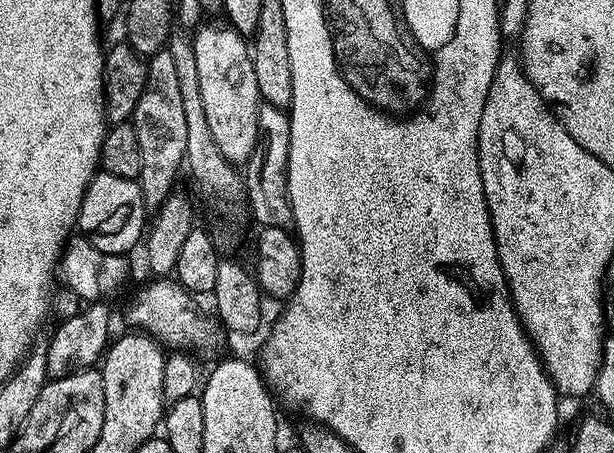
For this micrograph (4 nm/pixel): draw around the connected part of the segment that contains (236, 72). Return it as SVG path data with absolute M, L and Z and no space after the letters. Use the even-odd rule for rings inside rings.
M223 22L200 23L193 35L195 41L191 44L191 56L195 59L195 84L199 87L197 107L205 110L209 131L217 141L221 154L225 154L230 164L246 165L259 137L257 114L261 103L248 41L236 28Z

